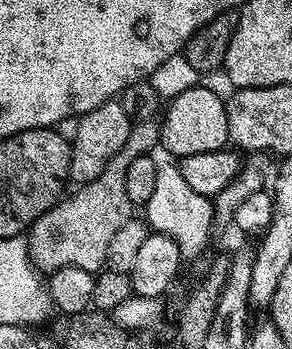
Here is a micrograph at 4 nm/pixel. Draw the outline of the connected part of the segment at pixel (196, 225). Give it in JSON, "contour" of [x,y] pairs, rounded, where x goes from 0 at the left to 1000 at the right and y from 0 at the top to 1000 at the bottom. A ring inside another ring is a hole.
{"contour":[[[606,470],[541,476],[534,527],[521,562],[493,593],[493,633],[517,662],[572,670],[616,711],[627,742],[664,739],[705,705],[719,682],[719,656],[736,656],[733,585],[723,570],[685,562],[630,519],[630,493]]]}

